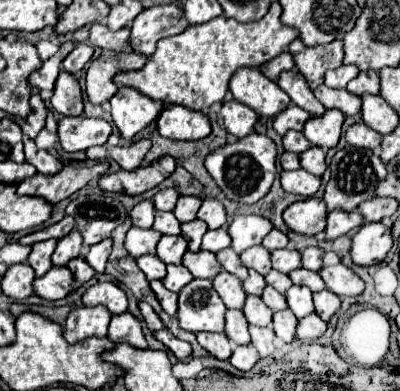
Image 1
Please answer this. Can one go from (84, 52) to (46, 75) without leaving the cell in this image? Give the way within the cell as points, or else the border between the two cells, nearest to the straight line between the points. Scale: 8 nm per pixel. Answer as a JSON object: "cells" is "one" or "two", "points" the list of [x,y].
{"cells":"two","points":[[62,69],[62,63],[64,62],[64,59],[68,56],[68,53],[72,51],[75,44]]}

